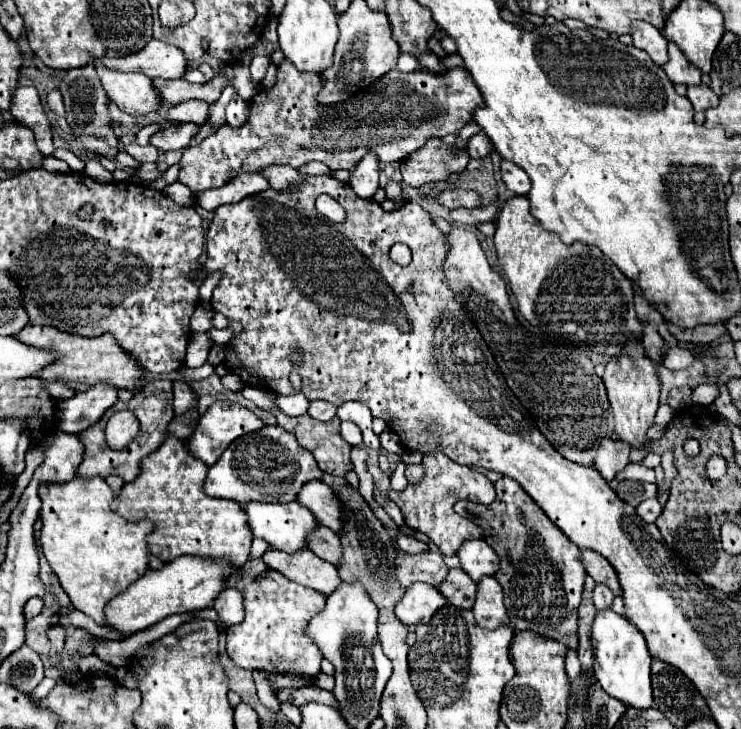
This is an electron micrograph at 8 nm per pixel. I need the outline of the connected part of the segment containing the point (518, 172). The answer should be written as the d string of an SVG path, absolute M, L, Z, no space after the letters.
M501 160L501 178L505 186L515 194L527 194L531 188L531 180L527 172L509 160Z

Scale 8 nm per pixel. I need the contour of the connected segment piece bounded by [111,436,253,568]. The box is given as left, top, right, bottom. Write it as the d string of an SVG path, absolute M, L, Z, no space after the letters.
M169 436L159 450L141 460L139 476L121 488L111 510L127 520L149 518L155 524L155 530L147 536L147 546L149 552L163 562L171 562L183 554L205 558L229 556L231 564L241 568L249 558L253 532L245 528L245 512L239 504L205 496L205 476L207 466L191 456L181 440Z

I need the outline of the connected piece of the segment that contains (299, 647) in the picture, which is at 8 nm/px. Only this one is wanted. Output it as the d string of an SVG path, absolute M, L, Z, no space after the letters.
M267 570L243 590L245 618L227 628L227 654L241 668L257 668L273 674L293 674L315 678L321 668L323 654L307 636L309 620L325 608L325 596L295 584L281 572Z

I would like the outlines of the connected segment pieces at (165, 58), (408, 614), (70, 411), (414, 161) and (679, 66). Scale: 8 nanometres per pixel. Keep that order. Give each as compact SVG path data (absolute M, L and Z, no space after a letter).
M149 40L141 52L119 56L119 58L101 58L103 66L121 72L141 72L149 78L183 78L187 72L185 56L179 48L163 44L161 40Z
M413 584L407 588L405 596L395 606L395 614L407 626L427 624L437 612L437 608L443 608L445 604L445 596L435 586Z
M97 384L69 400L61 400L57 404L57 428L67 434L81 434L85 428L97 424L105 410L115 402L117 388L109 384Z
M431 138L425 148L413 152L401 162L401 176L409 186L423 186L447 180L453 172L463 172L467 162L469 152L459 152L451 144Z
M669 42L669 62L663 66L663 70L673 84L677 82L683 82L687 86L701 84L701 70L693 66L673 42Z

